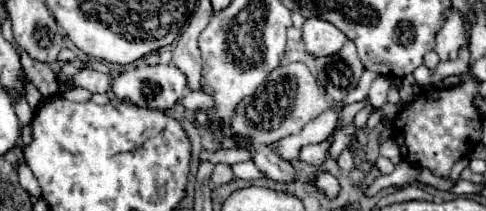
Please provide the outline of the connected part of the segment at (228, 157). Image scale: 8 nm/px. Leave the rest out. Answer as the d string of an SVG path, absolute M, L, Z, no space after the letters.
M234 147L234 149L220 149L220 151L202 151L200 159L204 161L204 157L208 157L208 161L212 163L226 163L226 165L232 165L232 163L240 163L240 161L248 161L252 155L246 151L246 149L240 149L240 147Z

